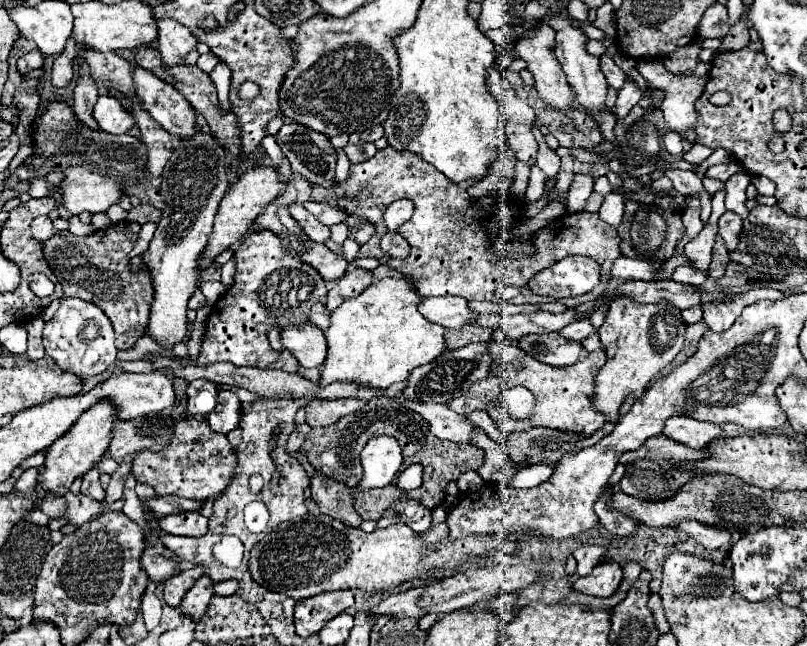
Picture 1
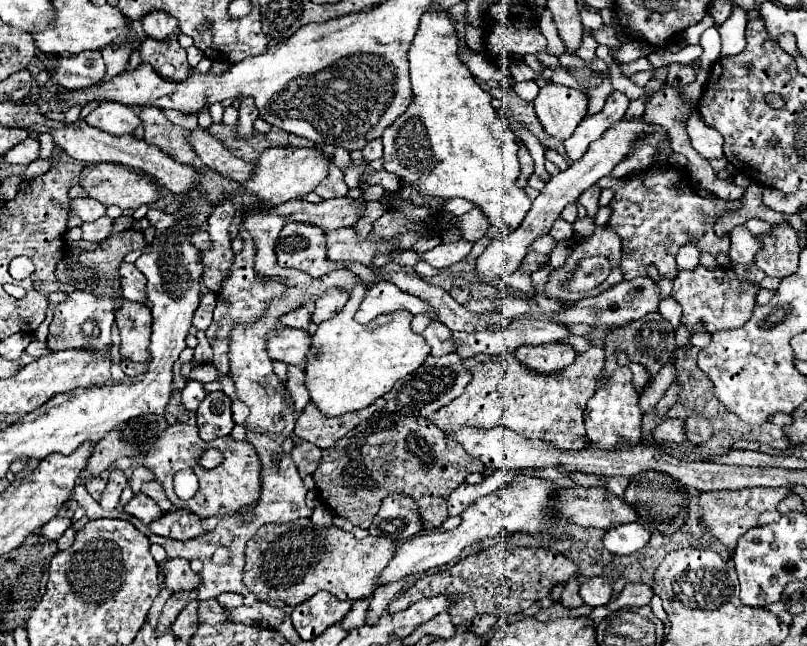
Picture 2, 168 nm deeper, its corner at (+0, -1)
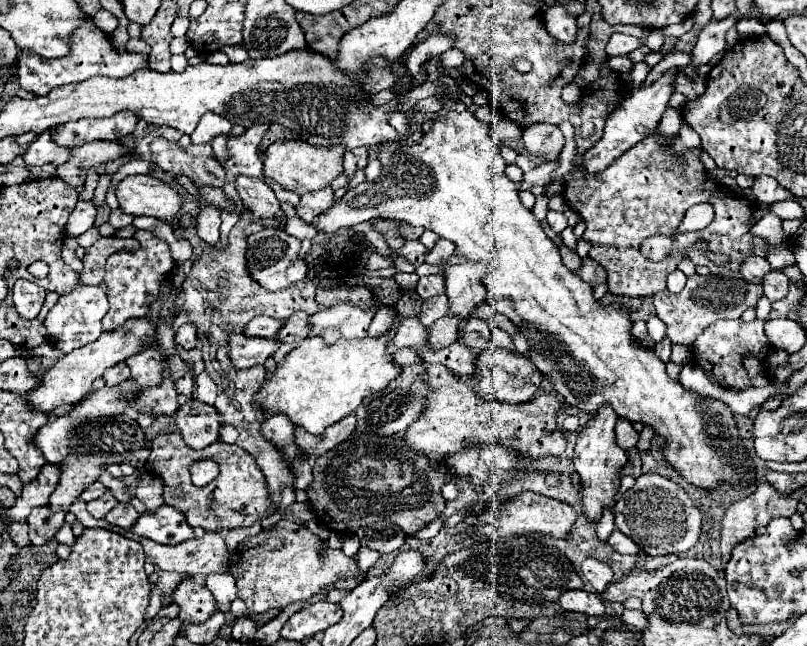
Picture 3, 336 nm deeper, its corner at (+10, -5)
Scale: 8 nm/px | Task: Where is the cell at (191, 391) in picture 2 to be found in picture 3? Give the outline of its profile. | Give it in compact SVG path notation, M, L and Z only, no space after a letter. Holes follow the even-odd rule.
M164 377L158 387L146 387L142 395L132 403L132 407L140 413L152 411L156 415L174 415L178 409L178 391L176 379Z

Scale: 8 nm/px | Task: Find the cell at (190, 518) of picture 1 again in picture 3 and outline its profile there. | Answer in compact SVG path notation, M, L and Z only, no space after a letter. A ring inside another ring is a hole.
M162 505L156 513L144 513L134 523L132 533L140 537L150 537L162 545L178 545L194 537L192 527L186 523L184 515L174 507Z

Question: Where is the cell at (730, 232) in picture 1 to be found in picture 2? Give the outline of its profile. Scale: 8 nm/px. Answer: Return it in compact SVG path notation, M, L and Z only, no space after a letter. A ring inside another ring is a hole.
M738 225L738 227L734 227L732 229L732 233L730 233L730 259L734 261L734 263L744 263L744 265L750 265L750 263L754 263L754 257L756 257L756 253L760 251L760 247L762 247L762 243L760 243L760 239L758 237L754 237L748 229L746 229L746 225Z

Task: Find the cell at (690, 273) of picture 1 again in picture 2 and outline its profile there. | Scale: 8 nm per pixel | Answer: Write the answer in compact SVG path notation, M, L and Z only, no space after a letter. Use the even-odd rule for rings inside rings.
M664 299L662 303L660 303L660 307L658 307L658 311L660 311L660 315L669 321L674 329L677 329L680 325L680 317L682 314L682 307L679 303L675 301L675 299Z

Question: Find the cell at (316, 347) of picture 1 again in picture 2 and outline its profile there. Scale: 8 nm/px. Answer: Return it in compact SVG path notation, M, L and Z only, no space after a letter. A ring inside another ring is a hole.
M290 327L274 329L268 333L266 339L268 355L274 361L284 361L288 365L300 365L300 367L306 367L310 343L312 343L310 335L306 335L302 329L290 329Z

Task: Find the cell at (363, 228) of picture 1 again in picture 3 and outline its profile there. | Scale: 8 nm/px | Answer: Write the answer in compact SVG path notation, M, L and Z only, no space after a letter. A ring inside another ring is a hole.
M400 225L398 233L400 233L402 239L412 241L412 239L420 239L420 235L424 233L424 229L422 227L412 227L412 225Z

